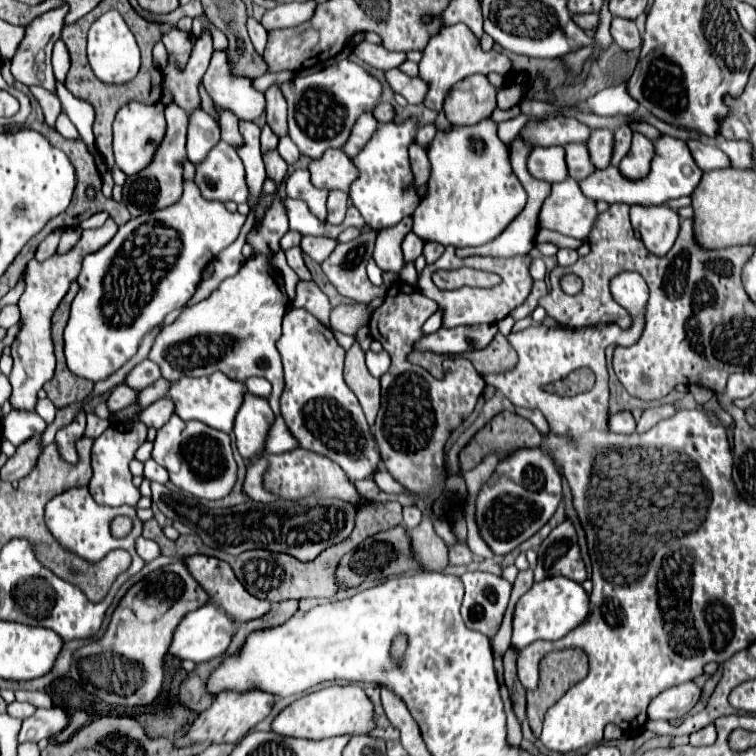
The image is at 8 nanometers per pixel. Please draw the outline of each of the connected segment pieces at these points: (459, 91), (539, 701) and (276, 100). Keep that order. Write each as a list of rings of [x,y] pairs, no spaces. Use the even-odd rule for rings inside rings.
[[[470,75],[456,83],[444,99],[444,115],[454,127],[474,125],[496,109],[496,89],[484,75]]]
[[[580,649],[548,653],[540,663],[540,675],[540,685],[534,691],[526,691],[526,717],[536,737],[540,735],[546,709],[588,675],[588,657]]]
[[[278,83],[268,87],[264,97],[266,97],[268,125],[274,129],[276,135],[280,135],[280,137],[286,135],[288,133],[288,127],[286,127],[286,99],[284,99]]]

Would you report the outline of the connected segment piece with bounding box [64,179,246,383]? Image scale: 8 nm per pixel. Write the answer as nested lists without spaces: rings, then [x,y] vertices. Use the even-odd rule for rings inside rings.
[[[184,179],[184,193],[174,205],[130,219],[118,229],[108,245],[86,255],[78,277],[80,291],[72,303],[70,319],[64,331],[66,361],[70,371],[96,383],[120,369],[138,351],[138,345],[148,331],[152,331],[170,311],[190,301],[206,263],[236,241],[244,221],[246,215],[230,213],[224,203],[206,201],[196,183]]]

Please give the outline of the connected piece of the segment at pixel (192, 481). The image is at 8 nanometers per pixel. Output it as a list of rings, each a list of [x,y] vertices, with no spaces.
[[[172,415],[168,423],[158,429],[152,459],[166,467],[176,487],[198,499],[222,499],[236,483],[236,461],[232,457],[230,437],[200,421],[182,421]]]

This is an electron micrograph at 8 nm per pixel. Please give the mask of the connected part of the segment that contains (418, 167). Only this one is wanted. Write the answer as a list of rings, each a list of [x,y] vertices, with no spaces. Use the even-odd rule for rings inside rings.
[[[412,143],[408,153],[410,163],[412,163],[412,171],[414,171],[414,177],[416,177],[416,187],[420,187],[420,185],[427,183],[428,175],[430,175],[430,162],[426,149],[417,143]]]

